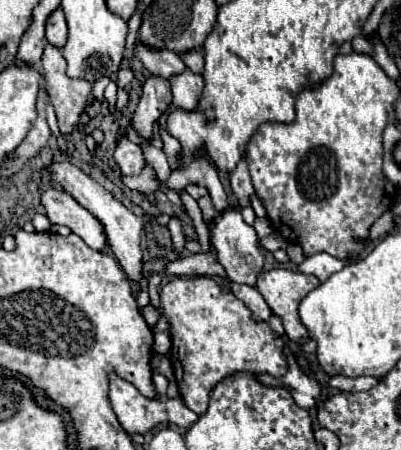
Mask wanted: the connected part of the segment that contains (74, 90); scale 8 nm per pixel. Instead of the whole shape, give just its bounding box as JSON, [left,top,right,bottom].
[43,43,91,133]

